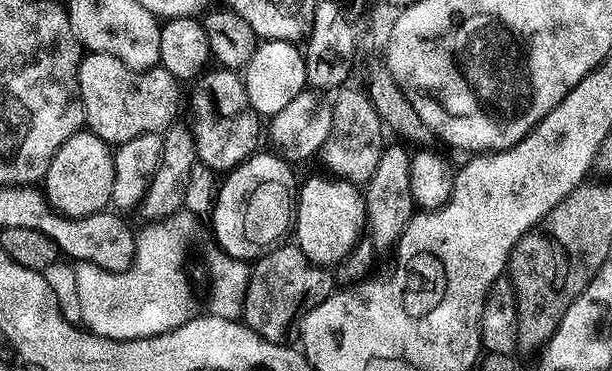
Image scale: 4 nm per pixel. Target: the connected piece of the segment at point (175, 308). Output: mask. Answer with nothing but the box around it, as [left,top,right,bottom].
[75,210,197,340]

